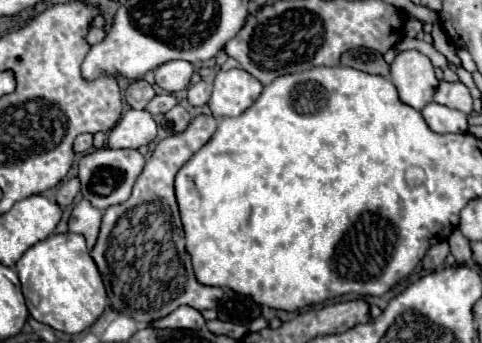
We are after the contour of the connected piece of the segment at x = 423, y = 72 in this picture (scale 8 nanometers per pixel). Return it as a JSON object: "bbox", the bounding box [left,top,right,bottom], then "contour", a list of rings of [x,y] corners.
{"bbox":[390,50,440,110],"contour":[[[418,50],[400,52],[390,64],[390,74],[400,100],[416,110],[422,110],[432,102],[432,96],[440,84],[430,58]]]}

